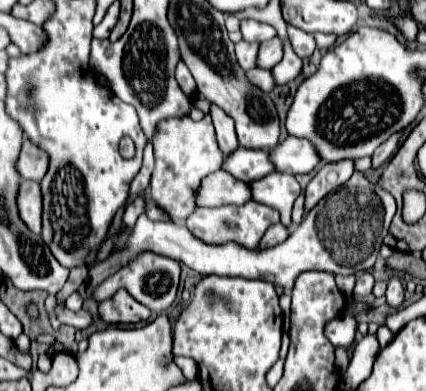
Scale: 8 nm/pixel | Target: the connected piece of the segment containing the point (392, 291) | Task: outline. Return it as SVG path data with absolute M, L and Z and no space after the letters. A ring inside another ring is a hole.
M393 277L391 281L389 281L389 287L387 287L387 293L385 293L385 297L387 297L387 305L389 307L393 307L393 309L397 309L399 307L399 303L403 301L403 299L399 299L399 283L401 279L399 277Z

